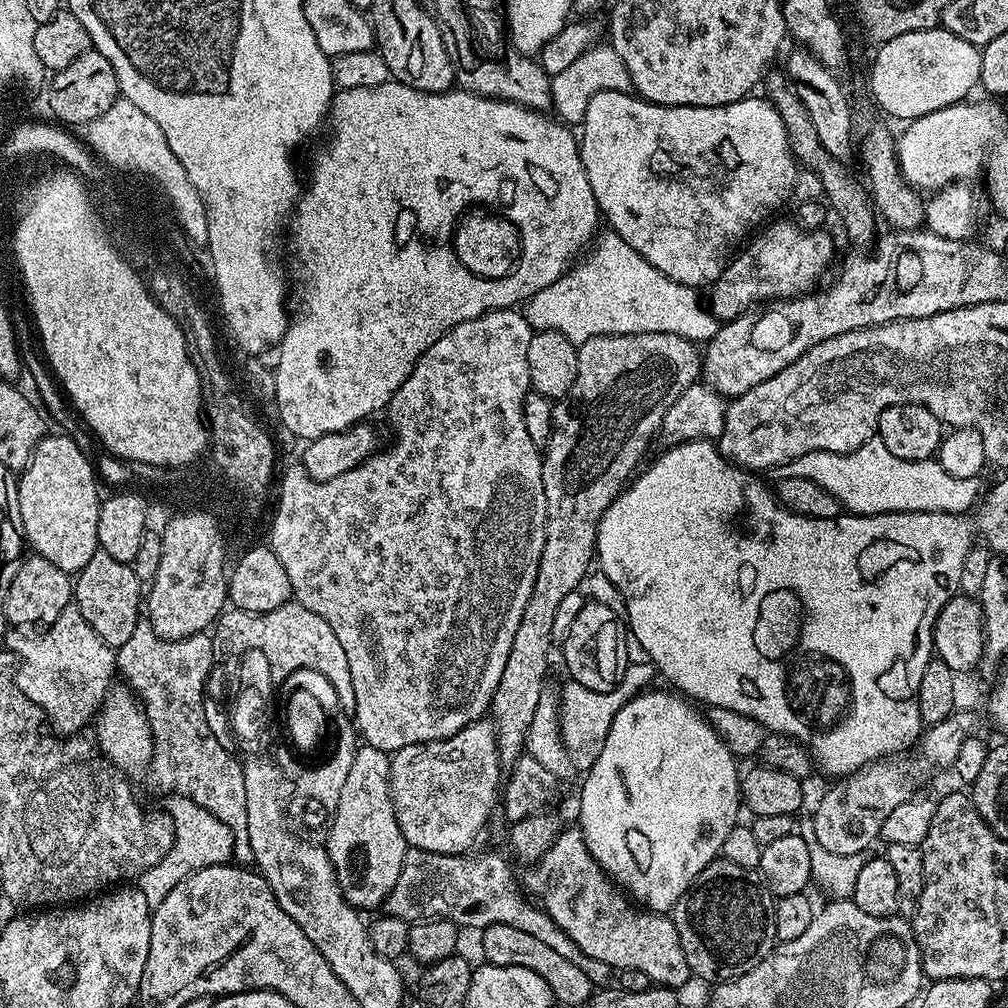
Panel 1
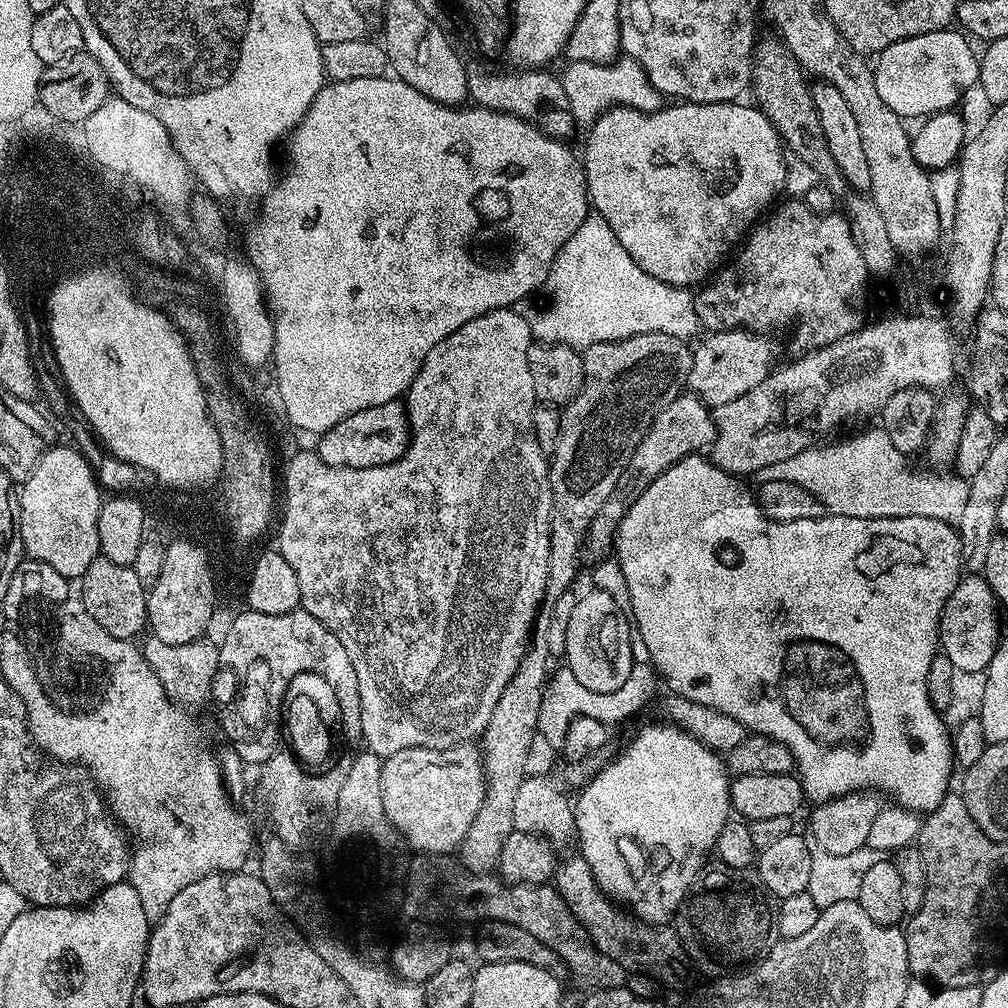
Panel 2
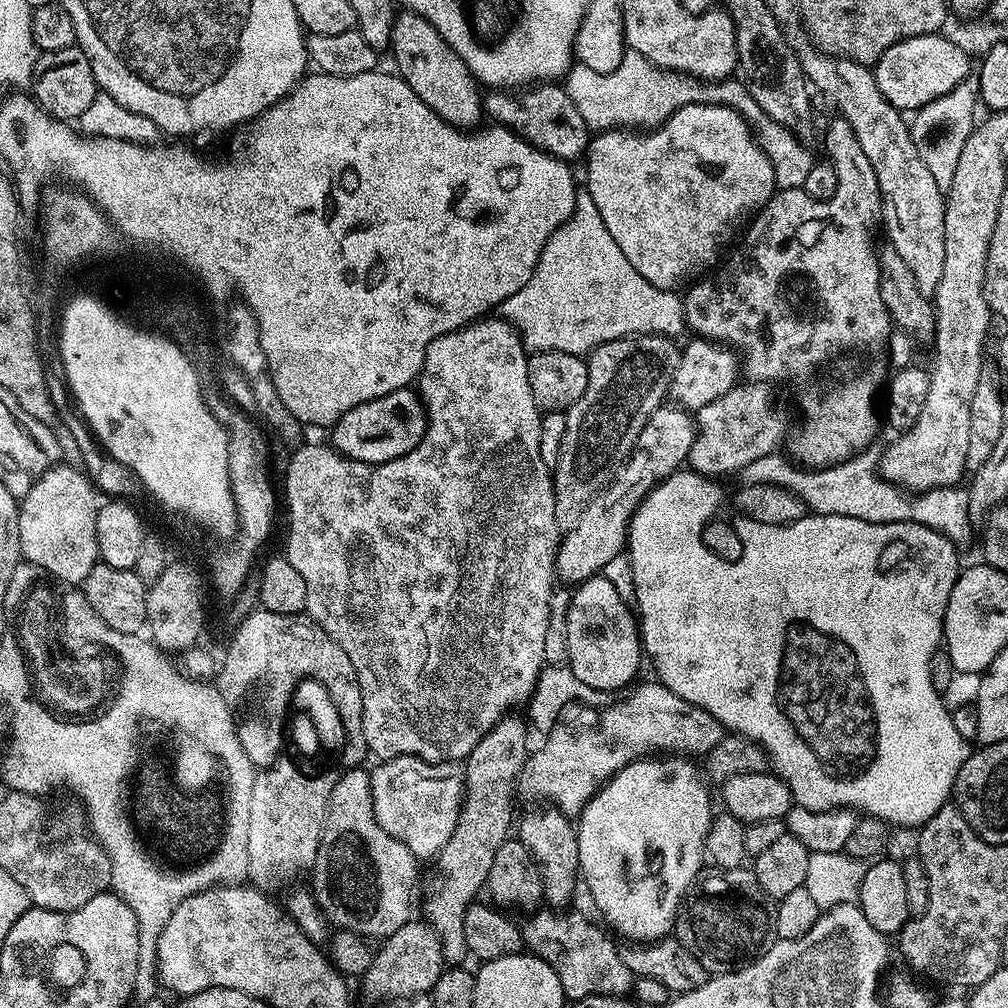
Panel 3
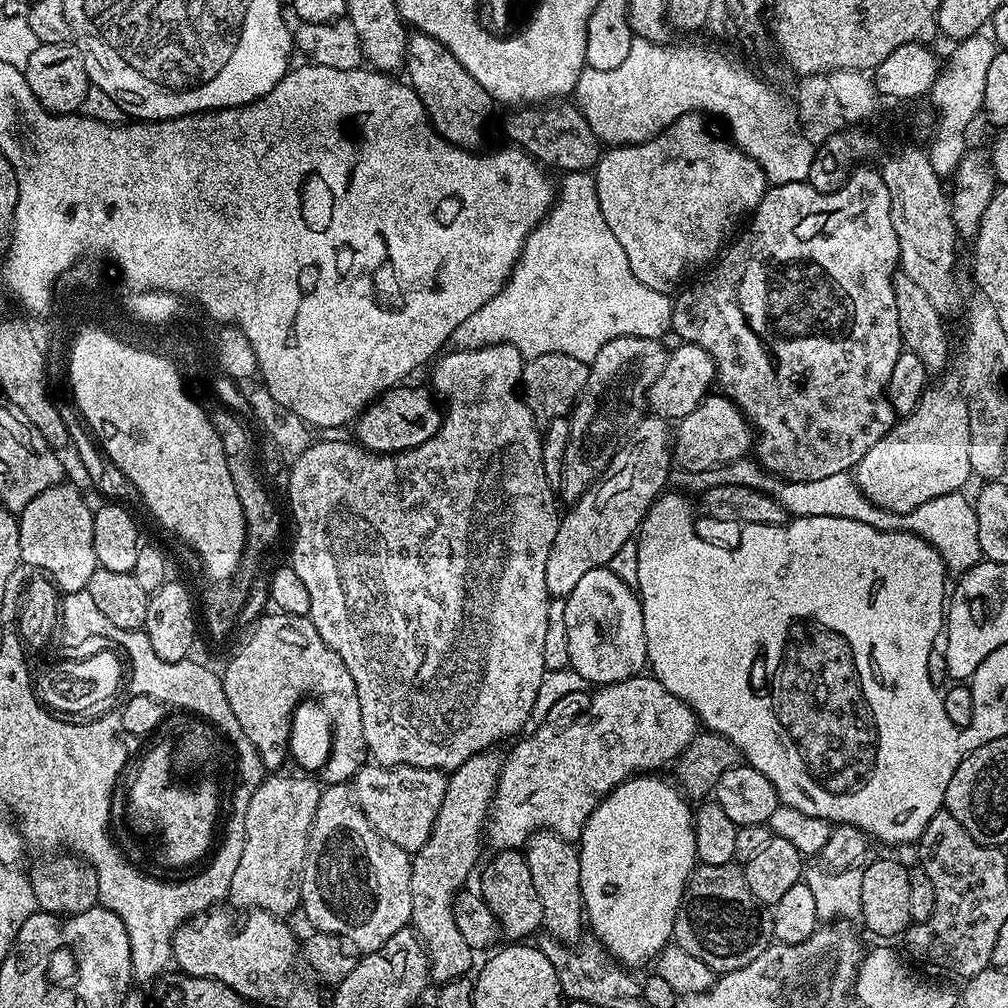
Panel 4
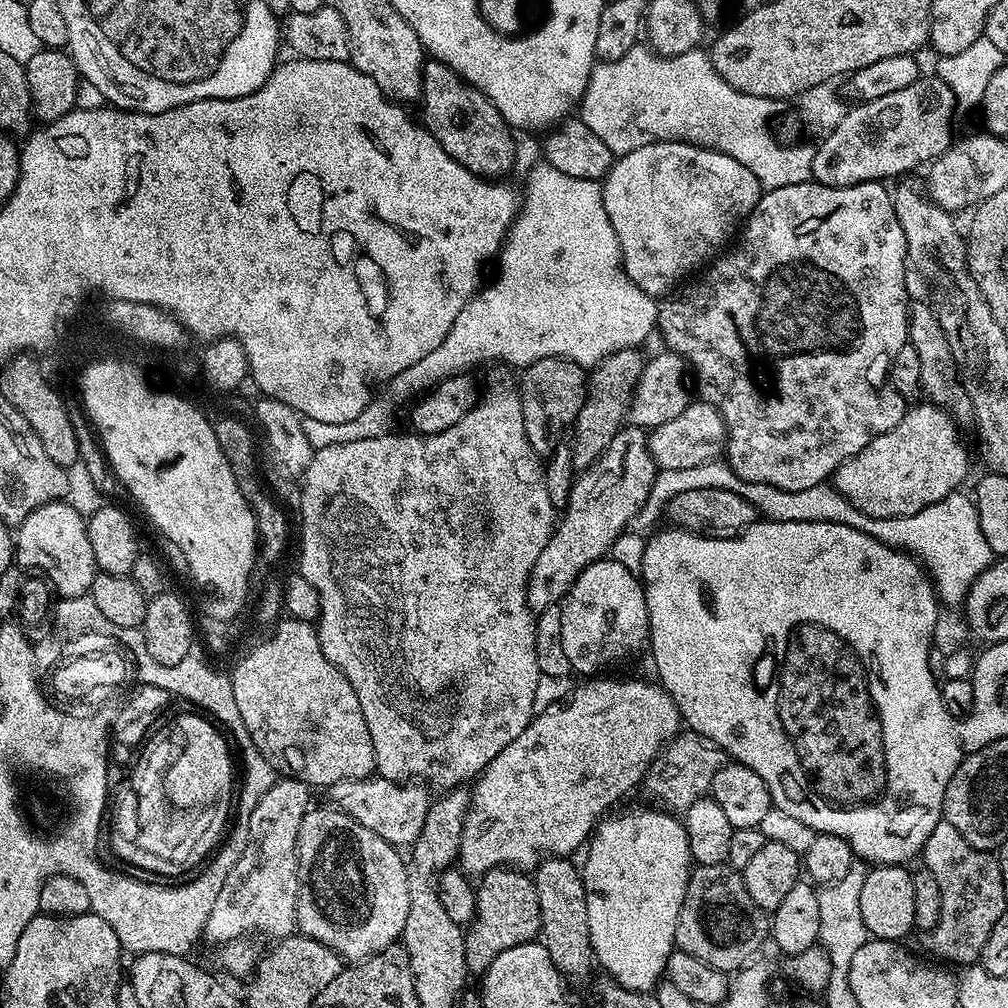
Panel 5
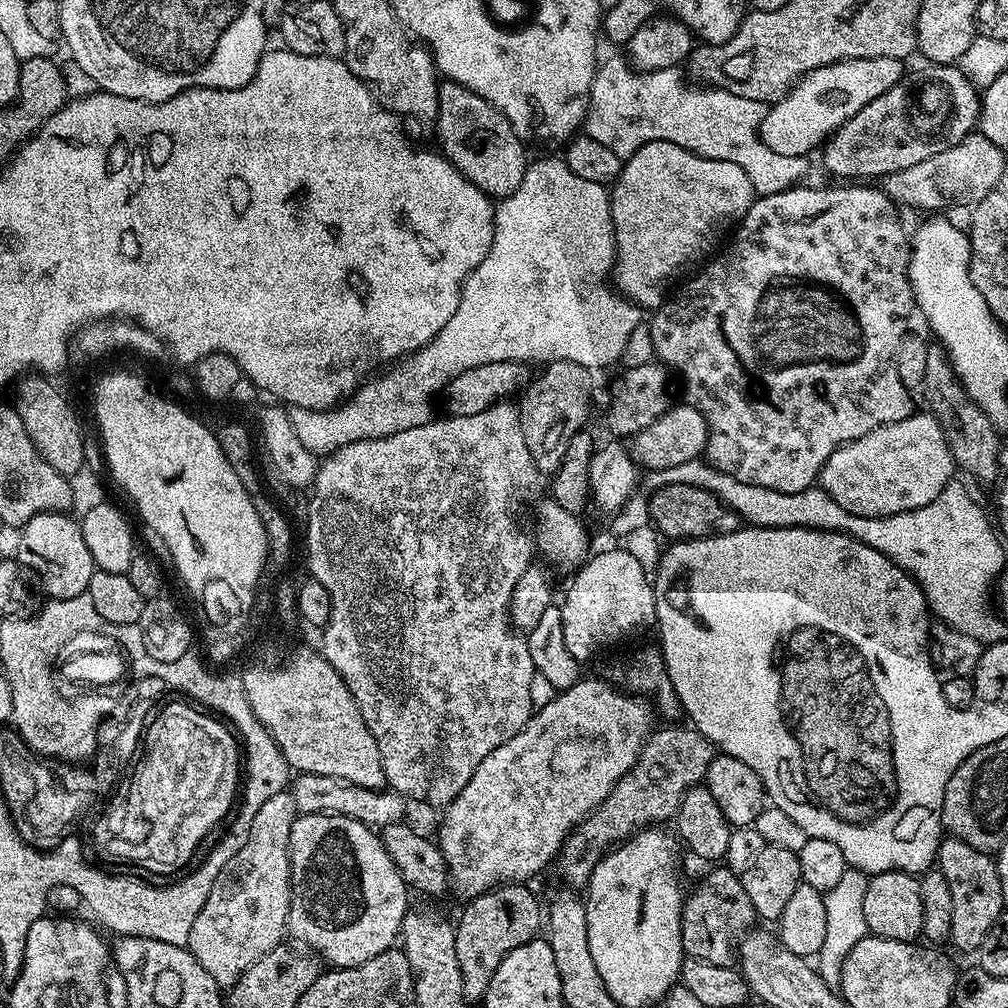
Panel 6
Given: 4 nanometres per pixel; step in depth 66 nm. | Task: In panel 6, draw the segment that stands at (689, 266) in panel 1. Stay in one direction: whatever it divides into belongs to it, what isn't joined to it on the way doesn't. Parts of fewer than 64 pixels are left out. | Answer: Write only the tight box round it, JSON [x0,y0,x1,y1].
[610,140,754,310]

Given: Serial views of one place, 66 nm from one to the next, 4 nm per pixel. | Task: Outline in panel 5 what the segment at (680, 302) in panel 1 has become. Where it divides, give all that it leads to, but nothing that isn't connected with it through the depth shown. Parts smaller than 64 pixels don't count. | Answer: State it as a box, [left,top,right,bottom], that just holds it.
[387,162,657,401]

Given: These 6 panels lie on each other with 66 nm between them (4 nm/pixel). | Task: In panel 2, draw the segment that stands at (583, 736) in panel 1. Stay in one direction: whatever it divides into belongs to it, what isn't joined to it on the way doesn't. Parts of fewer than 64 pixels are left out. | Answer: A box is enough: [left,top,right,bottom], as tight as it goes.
[537,660,658,752]

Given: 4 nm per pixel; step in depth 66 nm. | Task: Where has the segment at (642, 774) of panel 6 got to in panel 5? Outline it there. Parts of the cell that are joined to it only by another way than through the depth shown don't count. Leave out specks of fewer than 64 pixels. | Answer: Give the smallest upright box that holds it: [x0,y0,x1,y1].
[642,730,726,814]

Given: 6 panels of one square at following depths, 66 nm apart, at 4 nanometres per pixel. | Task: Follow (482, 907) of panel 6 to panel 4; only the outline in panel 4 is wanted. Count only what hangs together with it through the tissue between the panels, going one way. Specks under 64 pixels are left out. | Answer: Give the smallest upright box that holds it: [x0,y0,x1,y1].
[478,848,544,942]

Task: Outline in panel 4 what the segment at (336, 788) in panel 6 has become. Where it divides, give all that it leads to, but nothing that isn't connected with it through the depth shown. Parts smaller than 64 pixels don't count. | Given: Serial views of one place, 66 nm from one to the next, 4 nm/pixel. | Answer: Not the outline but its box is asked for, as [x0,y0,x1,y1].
[350,762,448,854]

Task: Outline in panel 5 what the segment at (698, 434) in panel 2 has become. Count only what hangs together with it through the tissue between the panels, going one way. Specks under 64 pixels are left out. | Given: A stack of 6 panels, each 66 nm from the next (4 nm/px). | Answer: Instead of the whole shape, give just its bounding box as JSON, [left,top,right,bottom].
[528,426,657,613]

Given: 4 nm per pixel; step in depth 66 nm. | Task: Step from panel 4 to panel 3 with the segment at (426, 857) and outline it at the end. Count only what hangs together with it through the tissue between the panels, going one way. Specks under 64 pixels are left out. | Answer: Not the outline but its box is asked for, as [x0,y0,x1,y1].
[422,714,530,966]

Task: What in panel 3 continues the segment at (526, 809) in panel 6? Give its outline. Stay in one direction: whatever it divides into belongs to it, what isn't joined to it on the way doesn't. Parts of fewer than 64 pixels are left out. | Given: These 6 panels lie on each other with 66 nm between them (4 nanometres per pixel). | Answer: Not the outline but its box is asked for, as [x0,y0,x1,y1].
[518,683,726,818]

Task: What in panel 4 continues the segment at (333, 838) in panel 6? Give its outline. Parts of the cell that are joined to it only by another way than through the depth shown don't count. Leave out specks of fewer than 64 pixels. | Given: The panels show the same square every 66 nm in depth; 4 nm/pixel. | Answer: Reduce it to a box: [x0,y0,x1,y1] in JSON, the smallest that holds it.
[300,784,412,953]

